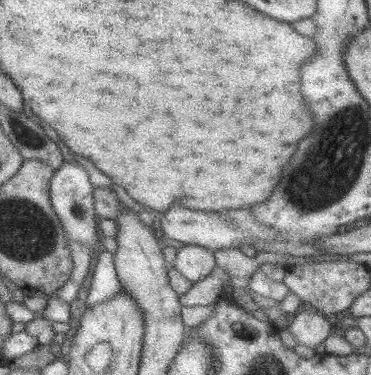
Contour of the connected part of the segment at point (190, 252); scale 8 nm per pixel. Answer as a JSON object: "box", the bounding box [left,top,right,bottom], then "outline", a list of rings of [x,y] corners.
{"box":[174,245,216,284],"outline":[[[184,245],[176,253],[174,267],[193,284],[208,276],[216,266],[214,253],[198,245]]]}

